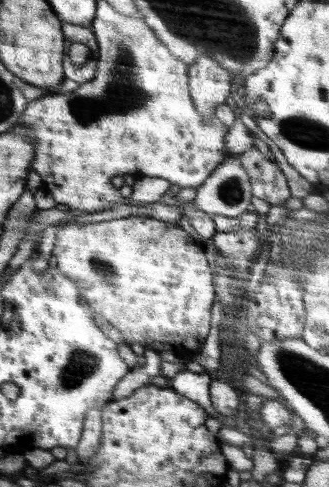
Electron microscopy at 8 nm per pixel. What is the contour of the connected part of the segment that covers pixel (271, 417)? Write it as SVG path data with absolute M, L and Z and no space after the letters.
M263 397L263 404L261 404L259 412L261 413L263 422L270 429L285 426L285 428L289 428L292 434L297 436L309 431L305 421L279 401Z

